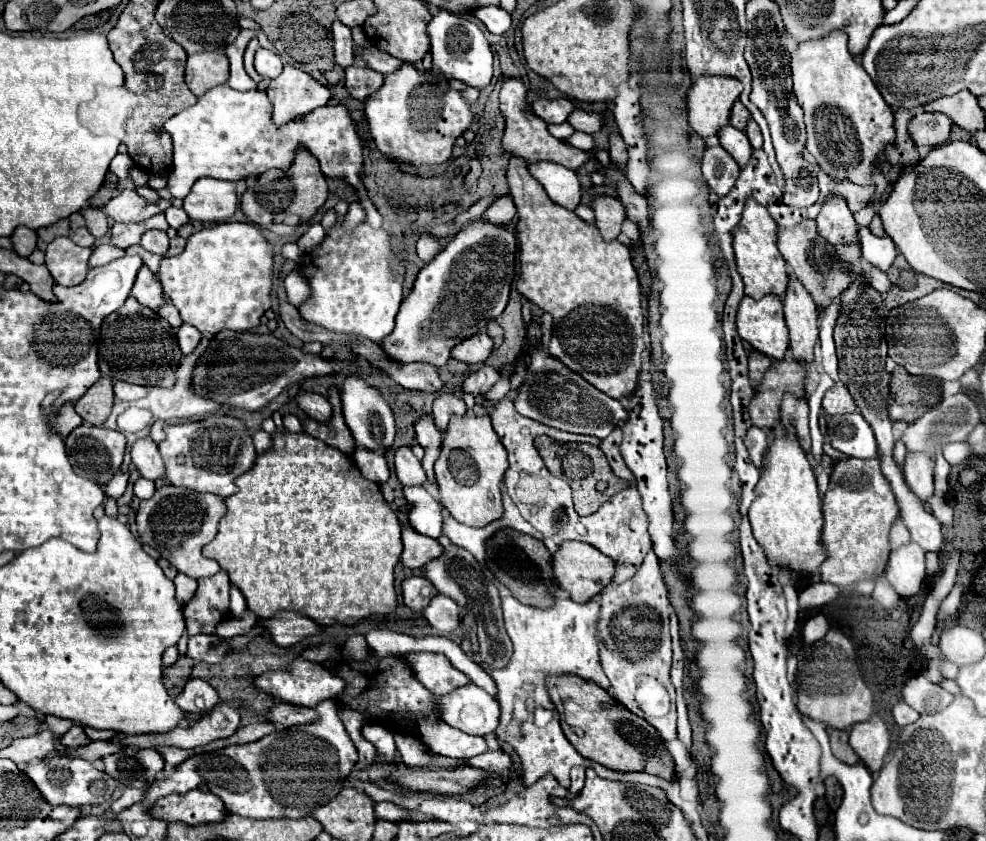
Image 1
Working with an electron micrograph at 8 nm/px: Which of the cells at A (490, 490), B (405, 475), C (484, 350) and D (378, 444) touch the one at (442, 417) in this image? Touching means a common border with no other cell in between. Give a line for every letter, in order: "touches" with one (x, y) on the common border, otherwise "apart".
A: touches (450, 420)
B: apart
C: apart
D: apart

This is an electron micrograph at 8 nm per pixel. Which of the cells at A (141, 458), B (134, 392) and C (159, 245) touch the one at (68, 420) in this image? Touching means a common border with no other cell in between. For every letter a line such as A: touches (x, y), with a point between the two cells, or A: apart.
A: apart
B: apart
C: apart

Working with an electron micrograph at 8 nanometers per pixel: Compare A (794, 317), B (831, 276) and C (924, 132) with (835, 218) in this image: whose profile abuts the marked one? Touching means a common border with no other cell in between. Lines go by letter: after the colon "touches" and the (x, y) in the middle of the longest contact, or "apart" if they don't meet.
A: apart
B: touches (821, 235)
C: apart

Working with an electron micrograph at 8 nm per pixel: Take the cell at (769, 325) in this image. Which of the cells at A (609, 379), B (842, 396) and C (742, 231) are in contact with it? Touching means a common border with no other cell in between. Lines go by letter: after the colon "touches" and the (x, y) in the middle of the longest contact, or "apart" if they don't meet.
A: apart
B: apart
C: touches (763, 296)

